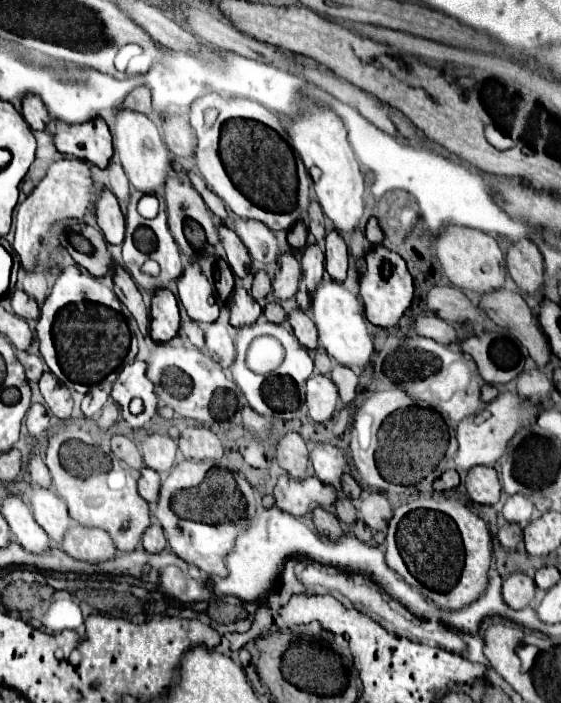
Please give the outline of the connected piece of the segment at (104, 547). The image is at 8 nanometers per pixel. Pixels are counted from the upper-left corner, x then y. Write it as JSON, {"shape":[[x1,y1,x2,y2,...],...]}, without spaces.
{"shape":[[71,525,61,541,61,549,79,559,89,563,99,563,115,557,115,545,107,531,83,525]]}

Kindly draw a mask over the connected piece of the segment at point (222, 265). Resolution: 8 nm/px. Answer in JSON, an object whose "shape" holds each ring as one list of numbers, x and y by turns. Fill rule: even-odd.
{"shape":[[219,259,217,267,219,267,219,277,215,279,215,287,217,287,219,297,225,301,229,297,229,293,233,291,233,273,225,259]]}

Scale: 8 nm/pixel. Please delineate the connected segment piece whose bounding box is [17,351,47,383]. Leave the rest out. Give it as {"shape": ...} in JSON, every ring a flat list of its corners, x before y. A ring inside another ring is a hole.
{"shape":[[19,351,17,359,23,363,29,383,37,383,39,377,41,377,41,373,47,369,45,361,43,361,39,355,33,355,33,353,29,353,29,351]]}

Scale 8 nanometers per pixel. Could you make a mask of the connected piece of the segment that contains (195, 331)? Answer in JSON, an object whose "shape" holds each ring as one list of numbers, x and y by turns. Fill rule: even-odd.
{"shape":[[189,319,189,321,183,321,183,327,185,327,191,343,197,345,197,347,203,347,203,329,201,329,201,325,199,323,193,323]]}

